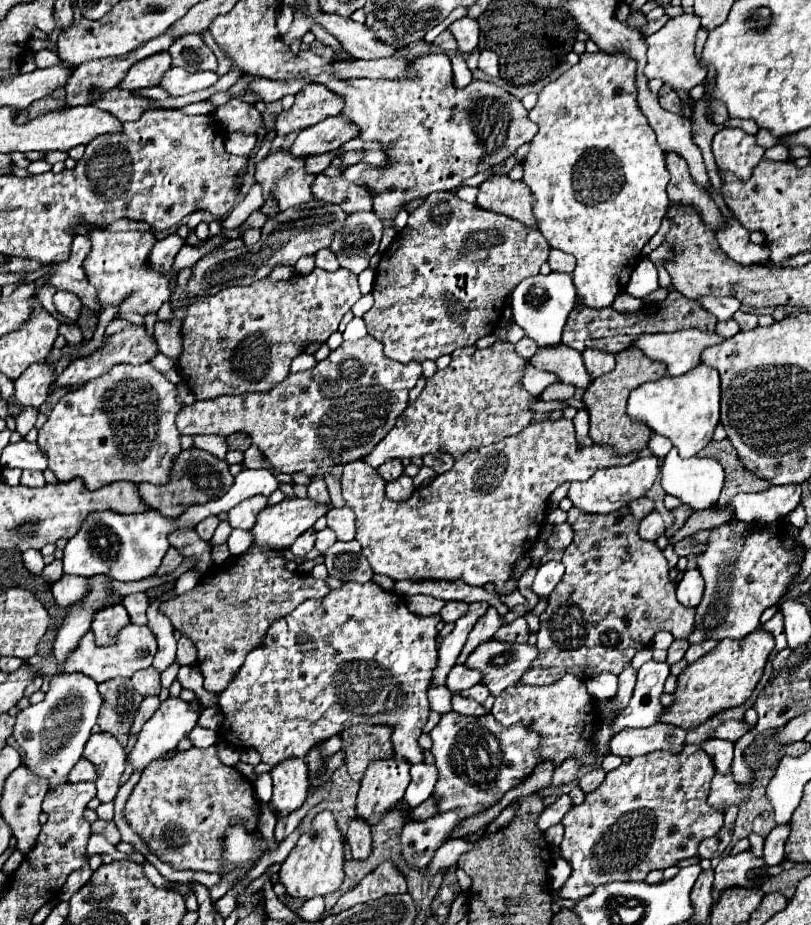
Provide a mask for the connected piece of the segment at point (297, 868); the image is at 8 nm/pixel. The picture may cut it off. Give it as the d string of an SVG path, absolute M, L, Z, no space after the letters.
M324 811L314 819L316 833L302 835L296 847L290 851L288 859L282 863L278 881L286 887L286 893L294 899L312 899L316 895L334 893L344 879L344 841L336 827L334 817Z

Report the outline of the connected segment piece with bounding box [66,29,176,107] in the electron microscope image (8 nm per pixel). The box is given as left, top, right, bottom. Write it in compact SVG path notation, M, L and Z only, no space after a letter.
M162 33L160 37L154 37L152 41L146 41L132 53L124 57L108 57L108 59L94 59L78 65L66 85L66 105L76 107L76 105L88 105L88 93L92 89L112 89L116 87L128 69L146 59L148 55L160 53L170 49L170 45L176 41L176 37L170 33Z

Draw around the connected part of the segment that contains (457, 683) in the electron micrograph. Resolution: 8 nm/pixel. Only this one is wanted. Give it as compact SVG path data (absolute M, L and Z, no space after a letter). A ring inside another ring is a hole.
M454 665L448 673L448 679L446 679L446 687L450 691L470 689L476 683L480 683L480 673L476 673L474 669L468 669L466 665Z

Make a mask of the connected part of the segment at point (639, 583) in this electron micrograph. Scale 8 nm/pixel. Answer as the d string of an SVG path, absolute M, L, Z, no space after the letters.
M640 497L640 501L632 501L632 505L626 505L624 509L618 509L610 515L592 517L588 513L580 513L576 507L568 511L568 523L572 525L574 541L566 547L562 557L566 573L552 591L546 611L540 615L540 631L536 643L538 657L532 661L530 669L524 671L520 679L522 683L550 685L562 679L566 673L572 673L582 681L602 671L618 675L640 649L650 647L650 641L658 631L672 633L675 640L686 639L694 631L694 609L678 603L676 585L668 577L670 567L666 557L654 541L644 541L638 535L640 521L652 511L654 501L648 497Z

